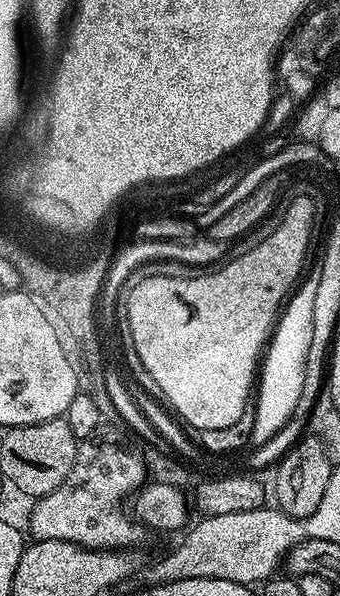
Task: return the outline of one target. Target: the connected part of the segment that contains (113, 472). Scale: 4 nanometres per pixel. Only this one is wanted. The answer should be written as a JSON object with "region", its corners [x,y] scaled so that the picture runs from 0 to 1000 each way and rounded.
{"region":[[[253,738],[238,743],[224,758],[224,779],[212,779],[212,792],[200,792],[200,799],[188,805],[188,812],[176,812],[176,819],[165,819],[165,826],[132,829],[124,836],[109,837],[97,844],[100,849],[88,856],[88,896],[91,904],[126,909],[129,906],[188,906],[209,909],[226,916],[259,916],[268,923],[309,923],[315,919],[394,919],[394,914],[418,903],[421,884],[379,861],[359,857],[359,836],[379,837],[397,826],[415,822],[435,809],[435,779],[394,755],[379,755],[371,748],[356,748],[347,742],[276,742],[288,738]]]}

